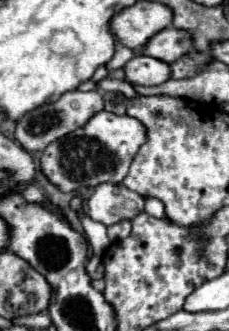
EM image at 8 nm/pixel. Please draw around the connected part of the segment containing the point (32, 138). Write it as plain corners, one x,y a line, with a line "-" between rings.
80,90
66,92
66,94
60,96
58,102
38,106
38,108
30,110
28,114
24,114
18,120
18,126
16,126
16,140
28,152
44,150
54,140
58,140
58,138
74,132
78,126
84,126
100,110
104,110
104,100
102,100
102,94
98,90
92,90
92,92
80,92

